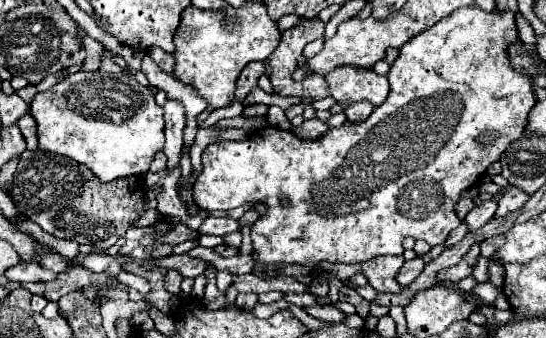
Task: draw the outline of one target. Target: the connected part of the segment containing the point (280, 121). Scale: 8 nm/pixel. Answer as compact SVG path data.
M270 106L267 113L270 126L278 127L283 130L290 131L293 126L289 120L286 119L284 110L278 106Z

